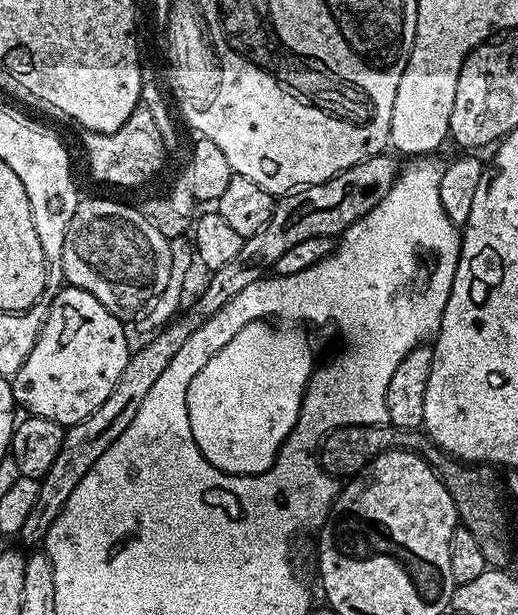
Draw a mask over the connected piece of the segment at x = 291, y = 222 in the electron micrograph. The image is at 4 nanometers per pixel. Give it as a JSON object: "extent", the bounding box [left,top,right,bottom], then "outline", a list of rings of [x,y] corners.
{"extent":[18,156,398,546],"outline":[[[388,156],[371,157],[362,163],[354,163],[354,167],[334,175],[329,181],[324,181],[320,185],[305,185],[304,188],[281,196],[276,201],[274,211],[270,215],[270,223],[266,223],[266,227],[262,227],[262,231],[258,231],[256,237],[244,238],[242,251],[238,251],[235,259],[230,259],[230,263],[218,267],[209,276],[212,278],[209,279],[208,286],[201,291],[200,298],[192,306],[188,305],[164,328],[160,328],[149,336],[143,342],[145,345],[137,353],[135,350],[129,356],[126,367],[122,367],[122,375],[118,375],[118,383],[114,387],[114,391],[110,395],[106,395],[106,403],[102,403],[102,407],[98,407],[98,411],[94,411],[94,415],[65,428],[62,451],[58,451],[58,456],[50,466],[50,471],[46,471],[46,475],[39,478],[36,502],[34,507],[30,507],[30,515],[26,515],[26,523],[22,523],[18,534],[19,540],[22,539],[26,544],[36,546],[43,542],[54,519],[58,519],[62,507],[66,507],[66,499],[70,499],[74,487],[78,487],[78,483],[82,483],[82,475],[86,475],[86,471],[90,471],[90,467],[94,467],[94,463],[98,463],[98,459],[106,452],[106,447],[110,447],[110,443],[114,443],[114,439],[118,439],[118,435],[122,435],[122,431],[126,431],[126,427],[130,427],[130,423],[134,423],[134,415],[138,415],[138,407],[142,407],[142,399],[146,399],[146,395],[149,393],[150,387],[154,387],[158,375],[162,375],[162,371],[166,371],[166,367],[170,367],[170,359],[174,359],[175,353],[182,348],[182,343],[186,343],[186,339],[190,339],[190,335],[194,335],[194,331],[198,331],[198,327],[202,327],[202,323],[206,323],[206,319],[210,319],[210,315],[214,315],[214,311],[226,307],[226,303],[230,303],[230,299],[234,295],[238,295],[238,291],[242,291],[242,287],[246,287],[246,283],[254,283],[259,277],[265,276],[266,271],[271,270],[276,261],[282,259],[282,255],[286,255],[286,251],[290,251],[290,247],[294,247],[294,243],[302,243],[302,239],[314,239],[315,237],[335,238],[337,235],[343,234],[348,226],[365,217],[384,198],[389,185],[392,184],[398,173],[398,164],[396,165],[395,161],[397,158]]]}

